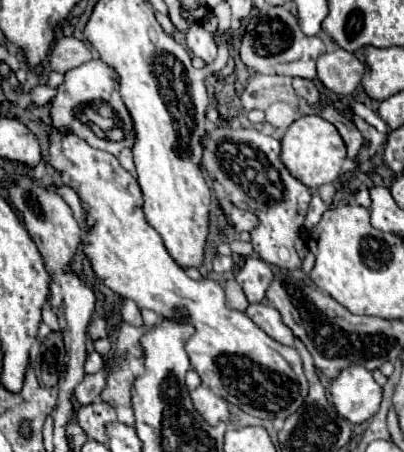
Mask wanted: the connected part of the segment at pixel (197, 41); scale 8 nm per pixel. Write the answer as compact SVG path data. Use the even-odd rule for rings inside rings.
M191 25L187 31L187 47L195 57L201 57L205 63L213 63L217 57L217 47L209 31L203 29L203 25Z

